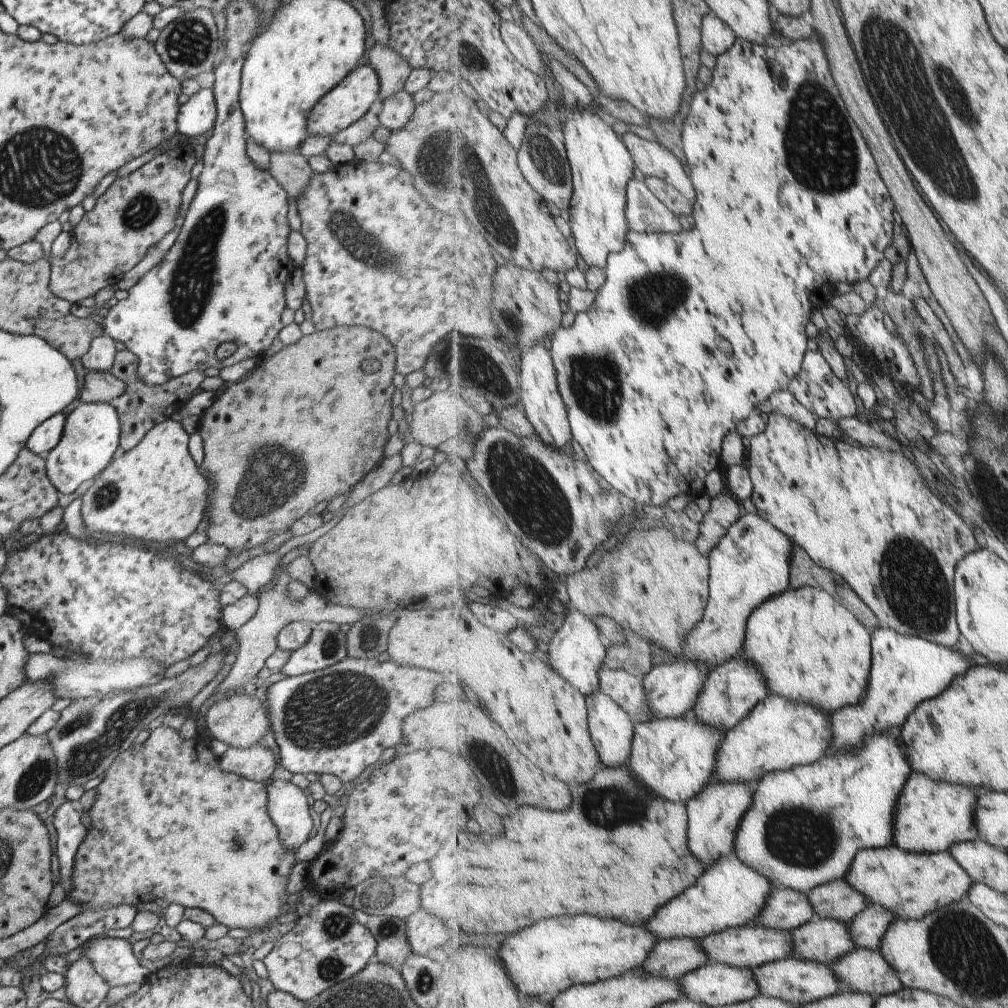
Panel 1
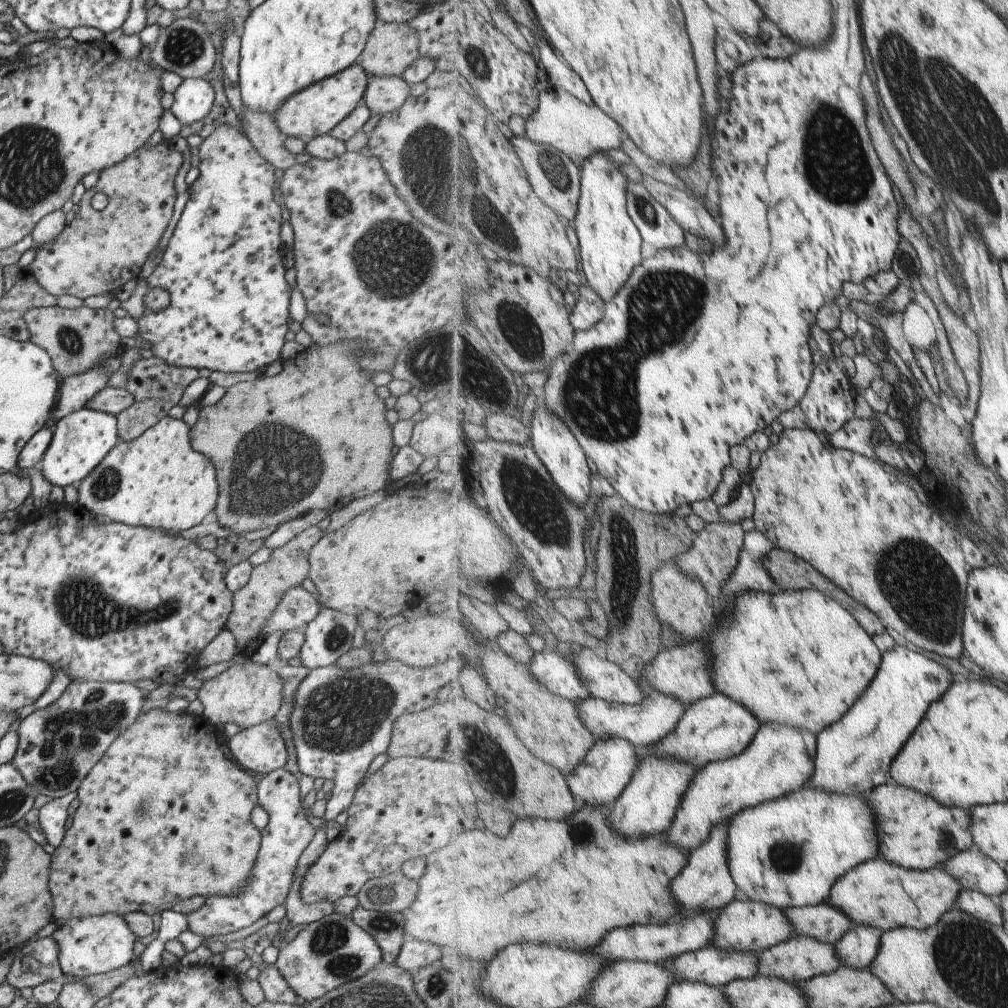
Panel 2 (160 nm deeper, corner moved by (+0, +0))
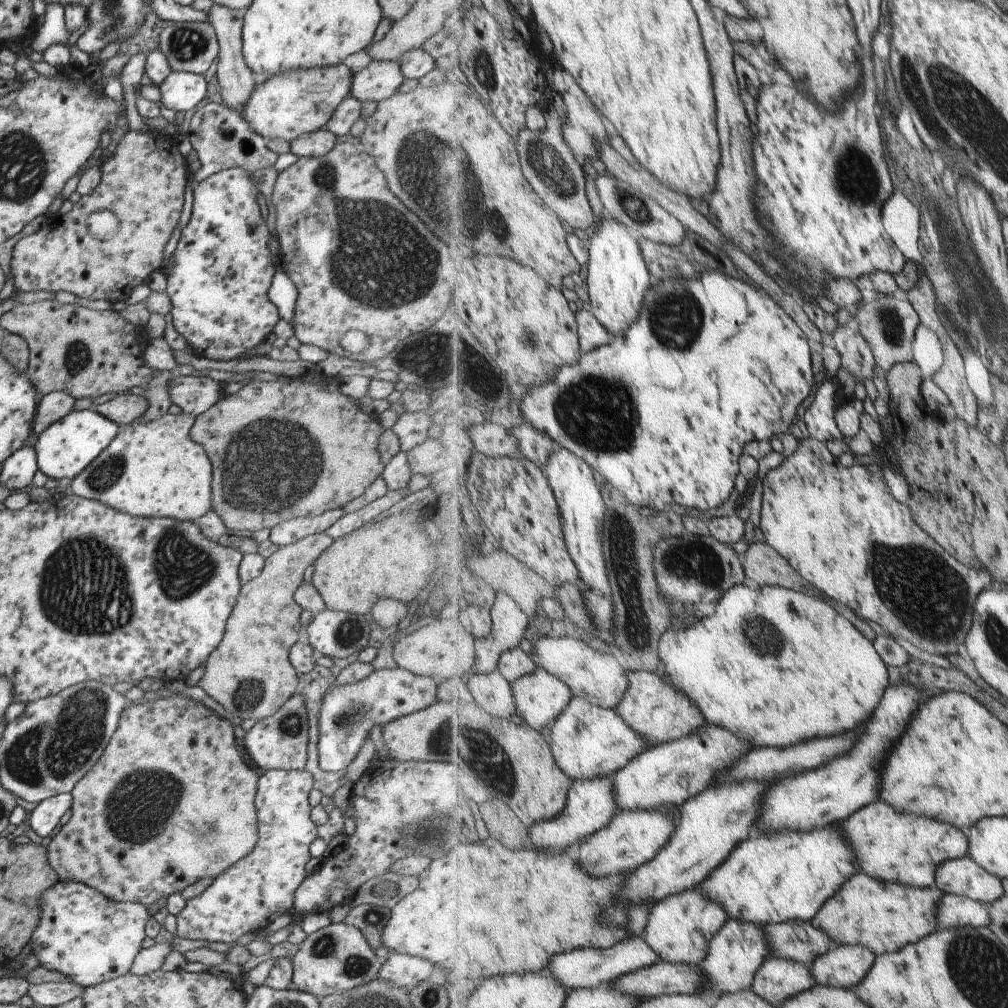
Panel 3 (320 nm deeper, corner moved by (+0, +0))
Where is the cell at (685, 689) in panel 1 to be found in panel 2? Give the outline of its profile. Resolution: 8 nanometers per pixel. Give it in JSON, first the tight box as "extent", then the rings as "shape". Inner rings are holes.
{"extent":[578,691,686,749],"shape":[[[653,691],[639,705],[623,705],[589,697],[578,701],[578,713],[582,716],[583,726],[586,726],[597,741],[623,739],[634,744],[637,749],[648,748],[662,741],[668,734],[674,732],[682,720],[686,706],[670,695],[662,695]]]}

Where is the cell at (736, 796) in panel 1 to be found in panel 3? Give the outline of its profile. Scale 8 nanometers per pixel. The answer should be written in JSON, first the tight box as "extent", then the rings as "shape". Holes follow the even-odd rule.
{"extent":[643,890,728,966],"shape":[[[689,890],[681,896],[671,896],[651,908],[651,916],[643,938],[658,952],[661,961],[701,966],[710,953],[710,942],[726,925],[728,914],[724,907],[699,890]]]}

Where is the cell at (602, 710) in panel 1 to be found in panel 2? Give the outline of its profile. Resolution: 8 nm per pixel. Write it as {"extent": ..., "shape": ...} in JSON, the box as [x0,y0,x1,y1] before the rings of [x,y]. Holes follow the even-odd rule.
{"extent":[566,739,639,806],"shape":[[[623,739],[597,741],[587,753],[582,764],[566,777],[569,788],[574,794],[579,806],[607,806],[615,802],[628,787],[639,765],[639,749],[634,744]]]}

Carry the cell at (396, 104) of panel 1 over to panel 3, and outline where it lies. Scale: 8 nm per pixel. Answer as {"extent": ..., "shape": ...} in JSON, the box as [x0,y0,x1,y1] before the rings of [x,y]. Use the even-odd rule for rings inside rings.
{"extent":[349,60,403,102],"shape":[[[371,60],[367,66],[350,74],[349,95],[359,102],[379,102],[397,92],[403,80],[395,61]]]}

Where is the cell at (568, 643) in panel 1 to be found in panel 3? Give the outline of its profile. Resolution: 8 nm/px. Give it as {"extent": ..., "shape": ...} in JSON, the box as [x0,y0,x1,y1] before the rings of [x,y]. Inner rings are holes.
{"extent":[512,667,574,733],"shape":[[[541,667],[537,668],[532,675],[521,677],[512,683],[512,691],[516,700],[516,714],[519,715],[527,725],[532,726],[540,733],[546,727],[552,728],[558,716],[563,714],[563,711],[574,697],[572,690],[567,684]]]}

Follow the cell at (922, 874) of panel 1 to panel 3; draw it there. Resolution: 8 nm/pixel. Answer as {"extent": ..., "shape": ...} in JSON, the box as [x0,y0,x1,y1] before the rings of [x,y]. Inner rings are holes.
{"extent":[811,874,943,956],"shape":[[[855,874],[811,922],[833,939],[834,946],[859,945],[871,949],[876,956],[894,953],[939,930],[938,902],[943,895],[939,888],[922,889]]]}

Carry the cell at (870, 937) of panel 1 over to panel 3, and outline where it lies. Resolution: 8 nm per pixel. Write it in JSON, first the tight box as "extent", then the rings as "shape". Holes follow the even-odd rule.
{"extent":[810,945,876,989],"shape":[[[859,945],[834,946],[810,967],[815,986],[853,989],[869,974],[876,957],[871,949]]]}

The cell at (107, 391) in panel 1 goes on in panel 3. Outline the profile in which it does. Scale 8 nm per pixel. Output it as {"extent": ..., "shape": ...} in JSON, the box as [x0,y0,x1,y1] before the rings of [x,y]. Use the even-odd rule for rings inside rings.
{"extent":[95,393,148,425],"shape":[[[121,393],[96,406],[95,411],[111,419],[116,425],[120,425],[141,418],[147,407],[148,402],[143,395]]]}

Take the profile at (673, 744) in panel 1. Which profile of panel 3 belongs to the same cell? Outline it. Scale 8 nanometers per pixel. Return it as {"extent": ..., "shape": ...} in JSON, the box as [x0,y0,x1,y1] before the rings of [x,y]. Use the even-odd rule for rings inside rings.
{"extent":[579,812,673,878],"shape":[[[618,812],[605,830],[597,832],[581,844],[579,864],[589,870],[589,874],[595,874],[595,878],[607,878],[637,870],[639,866],[653,860],[655,854],[659,854],[659,850],[669,844],[673,830],[673,818],[667,812]]]}

